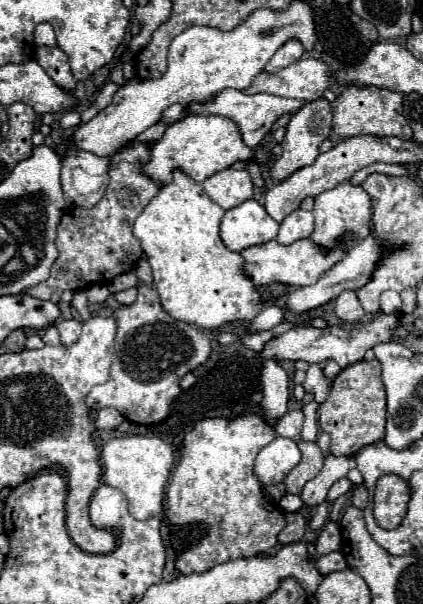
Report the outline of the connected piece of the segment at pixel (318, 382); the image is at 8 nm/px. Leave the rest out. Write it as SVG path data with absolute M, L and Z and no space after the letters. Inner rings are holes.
M312 364L308 368L308 372L306 372L306 380L304 380L302 386L304 386L304 390L308 394L314 394L314 400L320 404L330 394L330 384L332 384L332 380L324 376L322 366L320 364Z

